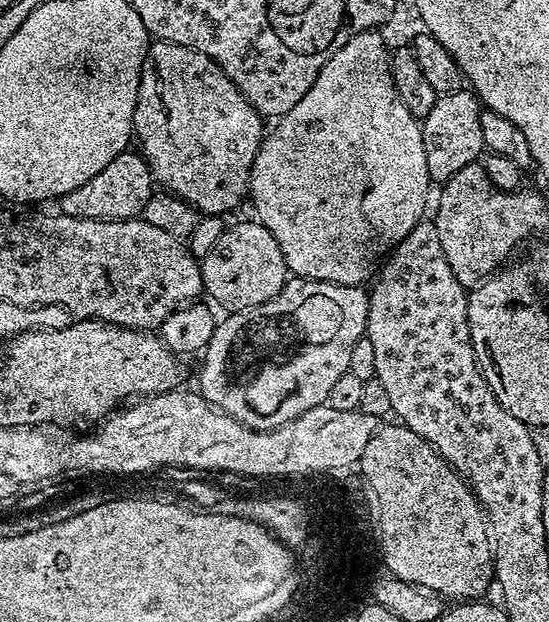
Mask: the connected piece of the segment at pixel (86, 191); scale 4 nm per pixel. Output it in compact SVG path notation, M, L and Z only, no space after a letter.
M137 150L122 151L112 162L100 169L96 177L80 185L70 195L63 195L60 211L63 215L75 215L77 219L99 219L100 221L120 221L137 219L145 212L151 195L156 191L156 180L150 174L150 167Z

